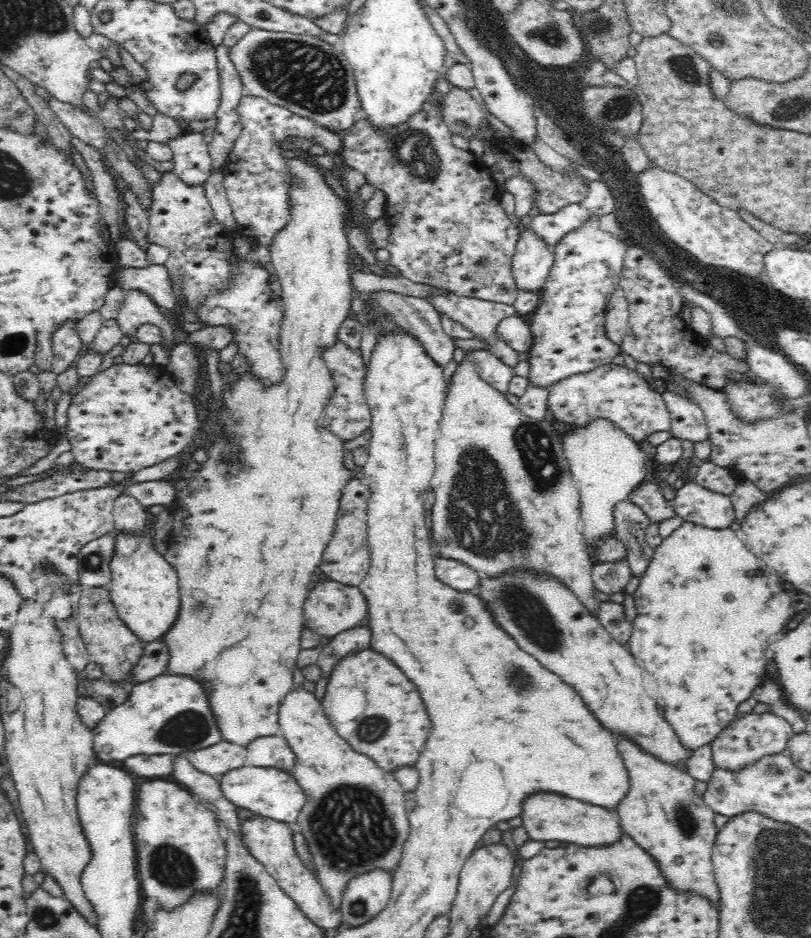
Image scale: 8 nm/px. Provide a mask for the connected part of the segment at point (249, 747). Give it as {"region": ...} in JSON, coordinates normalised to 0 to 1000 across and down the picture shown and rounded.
{"region":[[[348,784],[319,785],[302,795],[306,812],[319,818],[344,819],[358,823],[364,805]]]}

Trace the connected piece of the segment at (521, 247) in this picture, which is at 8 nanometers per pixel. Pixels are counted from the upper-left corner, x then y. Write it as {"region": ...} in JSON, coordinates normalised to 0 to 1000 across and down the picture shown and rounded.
{"region":[[[646,243],[636,259],[630,276],[630,291],[637,307],[649,311],[663,311],[677,297],[683,270],[678,269],[658,246]]]}

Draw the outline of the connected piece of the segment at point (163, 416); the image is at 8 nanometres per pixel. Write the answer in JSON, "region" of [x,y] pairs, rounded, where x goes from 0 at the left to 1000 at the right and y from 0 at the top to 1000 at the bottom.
{"region":[[[141,387],[136,392],[118,398],[112,401],[109,407],[104,408],[97,416],[96,420],[89,421],[89,430],[84,434],[83,443],[84,452],[81,452],[81,465],[86,474],[89,475],[89,487],[94,489],[102,498],[116,501],[131,501],[131,502],[145,502],[145,503],[160,503],[170,502],[176,498],[185,498],[192,496],[203,489],[218,486],[237,469],[239,465],[239,452],[244,446],[244,440],[239,435],[239,423],[228,418],[224,418],[217,410],[212,403],[207,403],[207,394],[203,391],[196,391],[191,388],[176,389],[173,388],[143,388]]]}

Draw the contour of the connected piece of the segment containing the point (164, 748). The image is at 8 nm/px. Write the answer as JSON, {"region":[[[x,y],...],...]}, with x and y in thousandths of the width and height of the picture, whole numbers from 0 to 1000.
{"region":[[[206,714],[191,723],[158,731],[158,742],[153,751],[138,754],[113,777],[115,799],[120,808],[133,814],[147,817],[159,806],[166,804],[218,805],[254,797],[275,789],[264,762],[258,753],[256,741],[249,727],[234,720],[215,720]]]}

